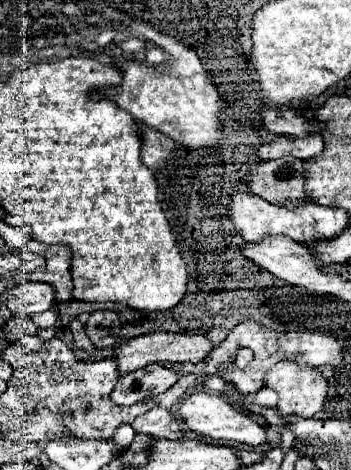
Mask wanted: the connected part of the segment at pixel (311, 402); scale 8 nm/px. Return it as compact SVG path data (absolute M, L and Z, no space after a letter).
M284 360L268 370L264 388L272 388L278 394L276 406L282 414L312 418L324 408L328 382L314 368L302 368Z

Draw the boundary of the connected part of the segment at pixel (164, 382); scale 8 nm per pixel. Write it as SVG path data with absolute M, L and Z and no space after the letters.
M150 364L136 372L124 374L114 392L110 394L112 402L118 406L132 406L144 398L152 398L156 394L166 392L180 378L180 372L174 368L166 368L162 364Z

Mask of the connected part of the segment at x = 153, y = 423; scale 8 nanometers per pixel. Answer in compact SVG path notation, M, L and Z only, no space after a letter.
M154 406L142 416L136 416L132 422L134 432L138 434L148 434L148 436L164 436L168 440L180 440L184 436L182 432L182 422L178 422L168 410Z

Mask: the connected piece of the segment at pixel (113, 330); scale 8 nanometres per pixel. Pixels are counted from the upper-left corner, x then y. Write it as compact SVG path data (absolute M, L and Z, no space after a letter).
M98 310L90 314L88 322L84 324L84 332L96 348L112 348L116 338L120 338L122 322L116 312Z

